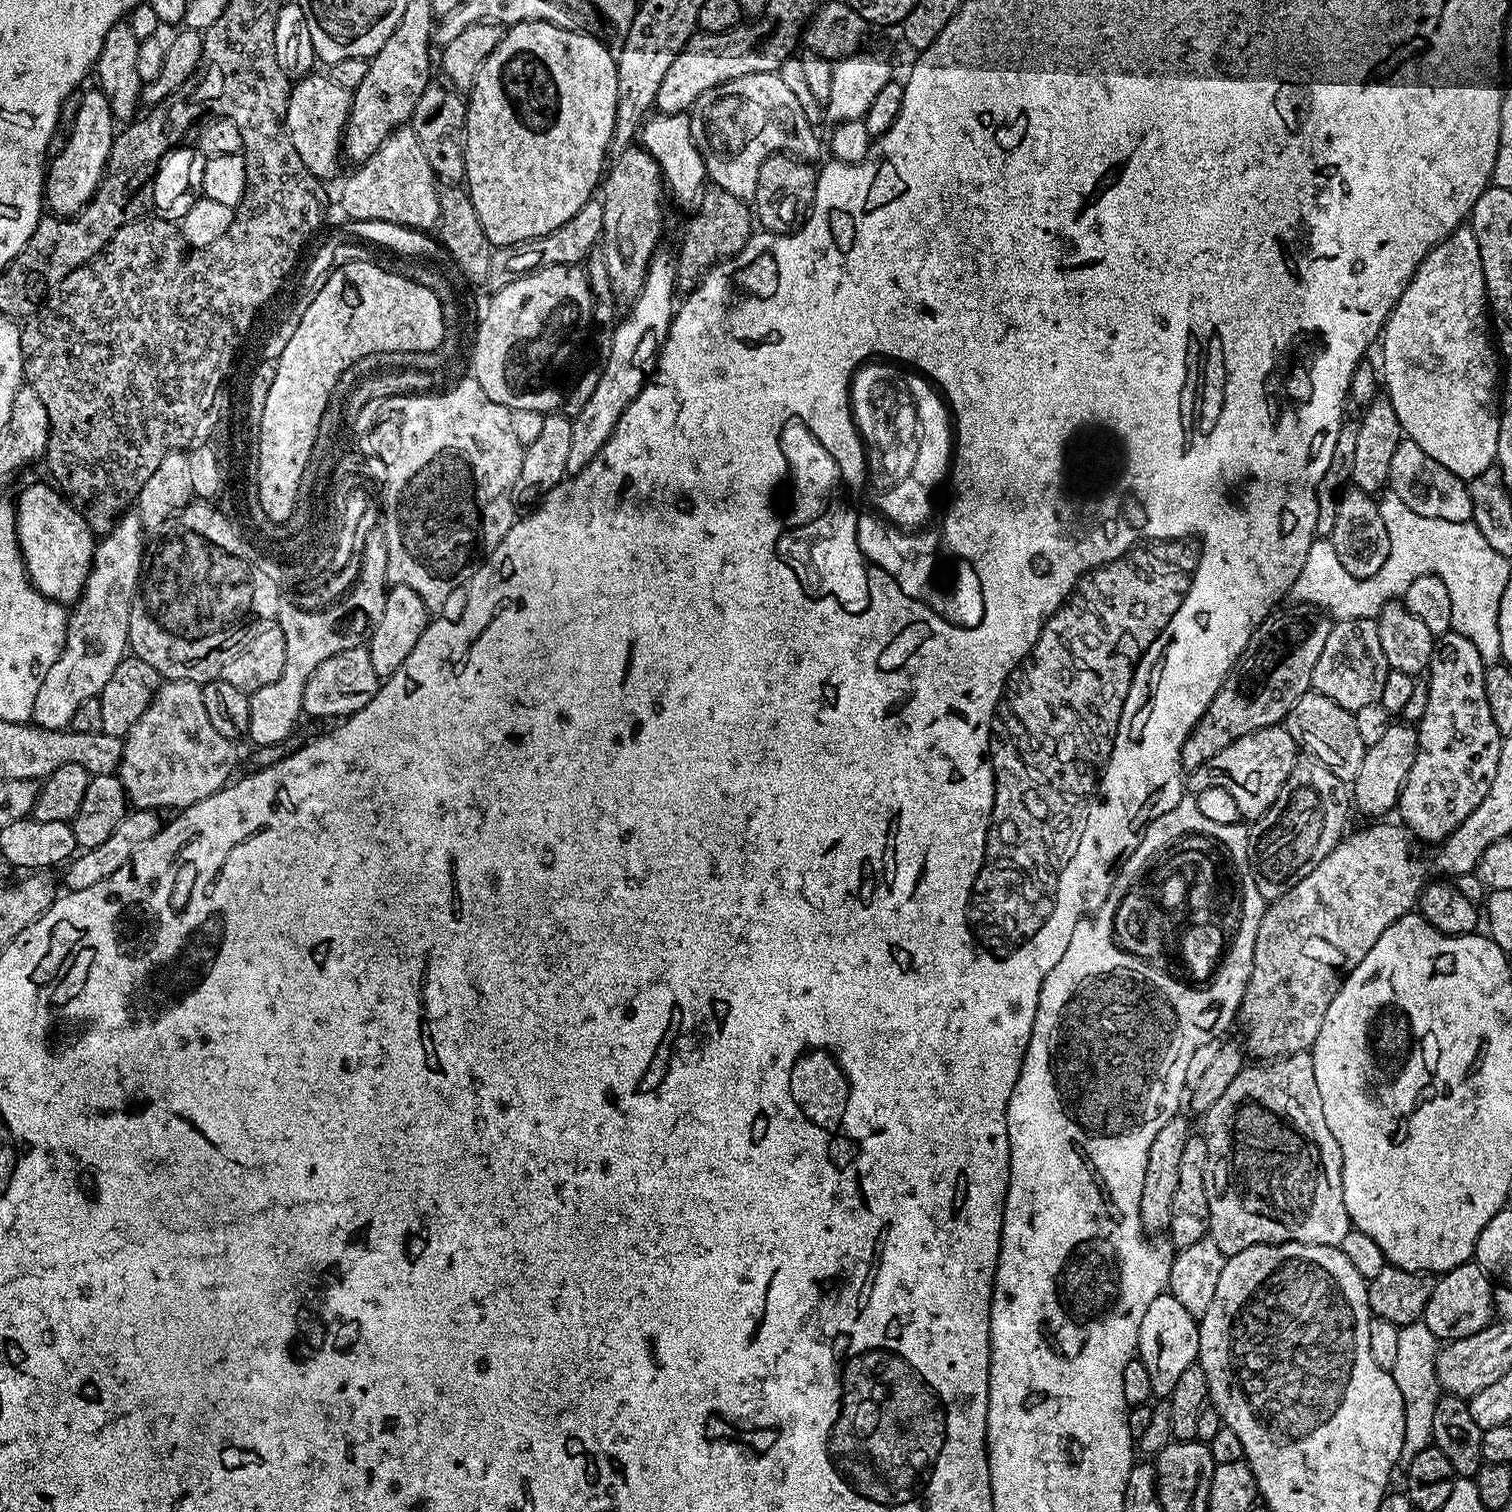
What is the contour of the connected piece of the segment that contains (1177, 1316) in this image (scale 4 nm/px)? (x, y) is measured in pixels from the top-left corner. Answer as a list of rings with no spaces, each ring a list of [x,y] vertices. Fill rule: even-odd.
[[[1162,1294],[1150,1302],[1142,1317],[1142,1330],[1138,1330],[1138,1358],[1150,1373],[1150,1390],[1153,1397],[1167,1398],[1172,1395],[1178,1378],[1186,1366],[1197,1363],[1200,1354],[1200,1325],[1197,1317],[1191,1316],[1178,1303],[1178,1298]]]

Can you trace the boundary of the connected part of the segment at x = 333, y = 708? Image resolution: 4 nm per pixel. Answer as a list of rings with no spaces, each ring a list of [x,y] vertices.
[[[367,647],[342,650],[326,658],[326,662],[322,662],[318,670],[314,670],[314,674],[306,676],[300,707],[305,717],[317,716],[320,720],[328,720],[331,716],[347,718],[362,710],[362,706],[366,706],[366,702],[374,698],[381,683],[382,678],[374,670],[374,662],[370,662]]]

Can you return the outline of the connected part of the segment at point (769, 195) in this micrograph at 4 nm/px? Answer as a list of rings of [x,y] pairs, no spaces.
[[[769,154],[756,168],[756,189],[752,192],[751,207],[754,220],[766,232],[790,232],[803,226],[816,201],[817,169],[811,163],[787,154]]]

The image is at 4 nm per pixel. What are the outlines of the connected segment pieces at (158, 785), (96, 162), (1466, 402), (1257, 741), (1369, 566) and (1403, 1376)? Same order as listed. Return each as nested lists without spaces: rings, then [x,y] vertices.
[[[170,680],[161,683],[150,706],[146,706],[146,714],[142,714],[138,722],[134,722],[123,741],[124,753],[120,759],[118,775],[133,809],[183,810],[202,798],[210,798],[210,794],[220,791],[233,779],[237,745],[218,734],[218,730],[214,730],[213,724],[210,723],[210,714],[206,714],[206,702],[202,702],[202,687],[194,682]]]
[[[99,90],[84,92],[81,106],[74,118],[73,130],[66,142],[66,148],[50,160],[44,177],[44,202],[49,213],[61,218],[75,216],[92,201],[92,195],[108,165],[108,155],[114,139],[114,117],[106,94]]]
[[[1457,226],[1444,240],[1433,243],[1432,247],[1425,251],[1422,259],[1415,265],[1411,273],[1408,285],[1402,289],[1398,302],[1388,313],[1387,321],[1382,329],[1382,343],[1384,346],[1384,384],[1388,401],[1394,406],[1394,414],[1398,414],[1403,435],[1409,440],[1418,442],[1422,450],[1434,462],[1442,462],[1446,470],[1450,470],[1461,478],[1471,478],[1482,474],[1487,468],[1496,464],[1496,451],[1498,450],[1498,430],[1500,429],[1500,412],[1498,411],[1498,352],[1494,347],[1493,337],[1490,335],[1489,320],[1490,305],[1488,303],[1488,291],[1486,290],[1486,278],[1482,270],[1482,254],[1478,250],[1478,238],[1474,238],[1471,227]]]
[[[1265,726],[1255,732],[1247,732],[1232,740],[1224,748],[1218,749],[1212,757],[1211,766],[1191,769],[1186,776],[1186,788],[1195,794],[1210,786],[1222,786],[1222,790],[1230,790],[1234,802],[1238,802],[1241,817],[1255,818],[1278,798],[1278,790],[1282,790],[1282,782],[1292,772],[1298,755],[1296,739],[1283,726]]]
[[[1355,486],[1345,487],[1340,493],[1330,539],[1335,563],[1343,571],[1356,576],[1361,582],[1367,576],[1376,576],[1390,554],[1390,534],[1386,534],[1386,522],[1382,522],[1377,497]]]
[[[1423,1320],[1406,1325],[1398,1332],[1397,1361],[1390,1370],[1393,1383],[1398,1386],[1401,1403],[1402,1454],[1397,1467],[1408,1468],[1416,1454],[1431,1445],[1434,1422],[1434,1406],[1442,1394],[1436,1376],[1436,1360],[1440,1341]]]

